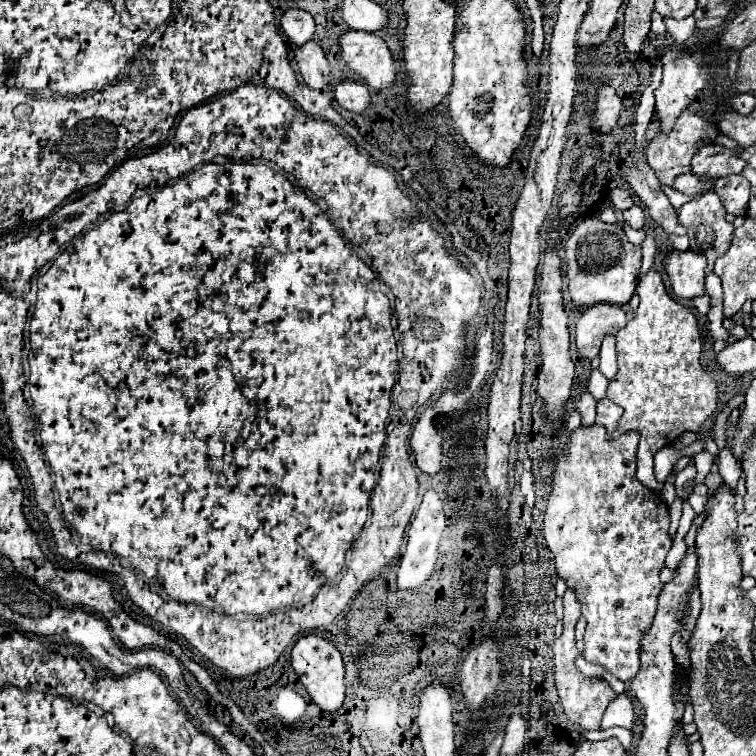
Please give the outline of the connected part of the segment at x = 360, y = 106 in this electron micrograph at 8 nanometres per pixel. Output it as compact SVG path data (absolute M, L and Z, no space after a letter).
M344 80L344 82L338 82L334 86L334 96L336 96L336 102L350 110L350 112L356 112L356 114L362 114L370 108L372 104L372 98L370 98L370 92L368 92L368 86L358 82L358 80Z

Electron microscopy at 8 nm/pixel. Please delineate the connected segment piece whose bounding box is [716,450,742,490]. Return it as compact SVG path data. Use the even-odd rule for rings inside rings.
M720 450L720 454L718 454L718 468L720 468L720 476L726 480L726 484L734 490L736 488L736 484L738 484L738 478L740 478L740 474L742 474L742 468L740 468L740 464L730 456L732 452L730 450Z

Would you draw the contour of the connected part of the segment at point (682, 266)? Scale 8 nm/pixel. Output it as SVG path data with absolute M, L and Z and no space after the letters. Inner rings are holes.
M672 252L666 258L666 272L672 282L672 290L680 298L696 298L706 292L706 260L698 252Z

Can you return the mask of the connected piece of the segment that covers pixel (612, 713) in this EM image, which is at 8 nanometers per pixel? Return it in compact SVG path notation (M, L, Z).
M618 694L606 708L602 726L600 728L610 728L610 726L624 726L632 728L634 722L634 712L632 712L632 702L626 694Z

